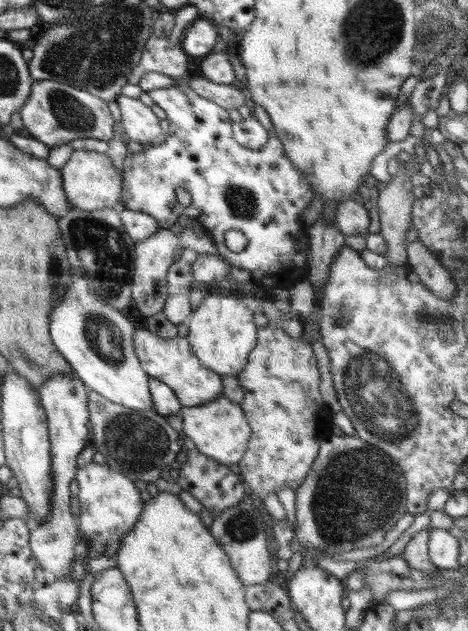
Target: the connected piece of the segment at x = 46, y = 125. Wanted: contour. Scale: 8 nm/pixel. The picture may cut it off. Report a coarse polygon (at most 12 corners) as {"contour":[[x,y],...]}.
{"contour":[[56,80],[34,81],[19,110],[50,150],[115,134],[108,102]]}

